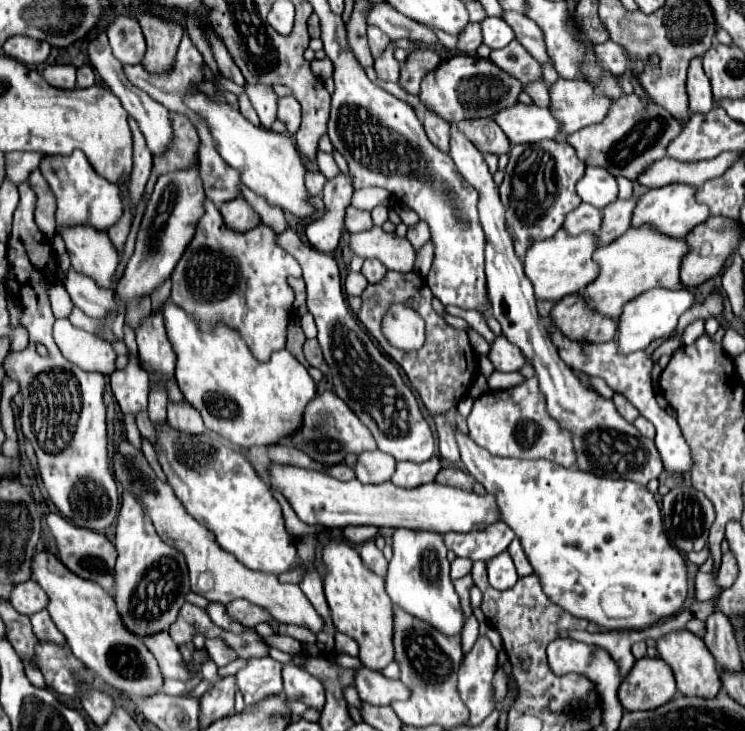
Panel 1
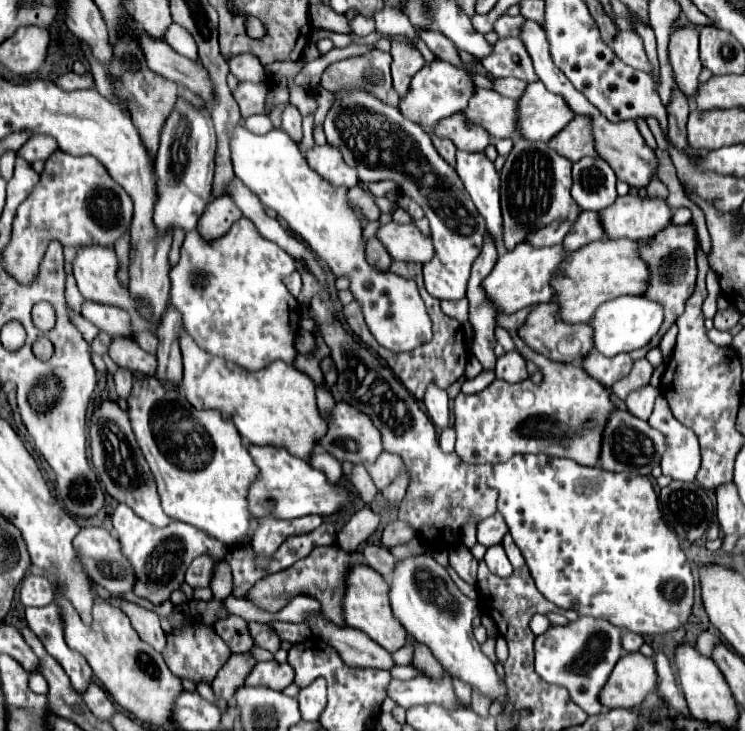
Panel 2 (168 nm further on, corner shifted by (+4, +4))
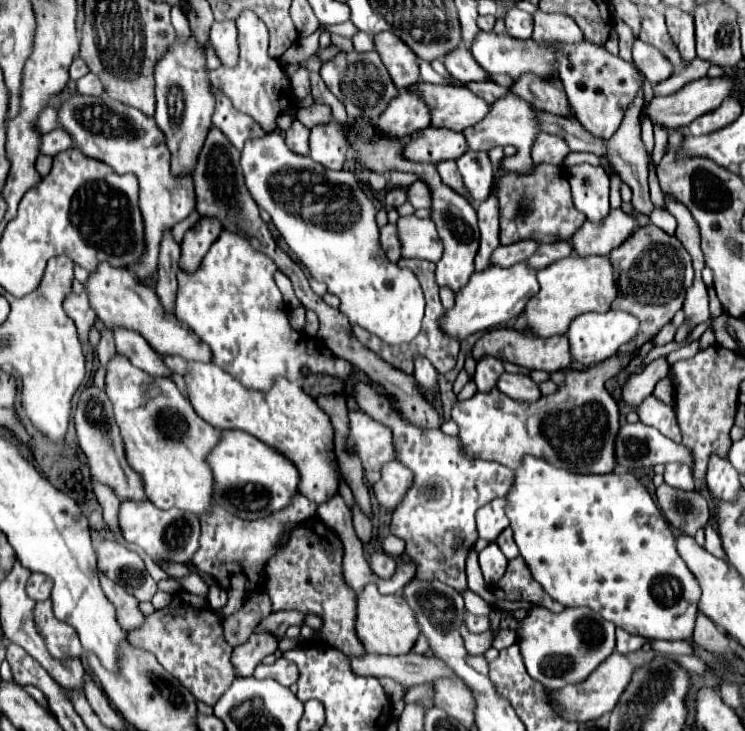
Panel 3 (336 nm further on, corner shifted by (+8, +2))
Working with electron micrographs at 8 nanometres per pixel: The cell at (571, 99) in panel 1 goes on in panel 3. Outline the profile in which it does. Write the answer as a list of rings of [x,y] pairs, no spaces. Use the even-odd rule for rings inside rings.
[[[508,93],[506,97],[498,99],[492,105],[492,111],[478,125],[472,125],[470,129],[464,131],[464,137],[468,141],[468,149],[472,149],[472,151],[490,151],[492,147],[514,145],[516,155],[512,157],[512,161],[506,163],[506,169],[528,171],[534,165],[532,159],[530,159],[530,149],[532,149],[532,145],[534,145],[534,141],[540,133],[540,113],[544,113],[544,111],[536,109],[526,99],[522,99],[514,93]]]

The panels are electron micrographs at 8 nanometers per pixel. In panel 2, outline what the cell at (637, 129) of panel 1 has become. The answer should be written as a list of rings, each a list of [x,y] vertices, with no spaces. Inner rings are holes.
[[[574,117],[558,135],[554,135],[548,143],[558,155],[578,161],[586,155],[596,155],[594,153],[594,141],[590,135],[590,119],[586,117]]]

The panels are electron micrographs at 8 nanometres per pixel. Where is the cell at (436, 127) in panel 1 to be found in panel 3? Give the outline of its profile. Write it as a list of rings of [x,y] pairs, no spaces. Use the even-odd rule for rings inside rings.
[[[440,161],[440,163],[436,165],[436,169],[438,169],[438,173],[440,173],[440,177],[442,177],[442,181],[444,181],[446,185],[454,187],[454,189],[456,189],[458,193],[462,193],[462,195],[468,195],[466,189],[464,189],[464,185],[462,185],[462,177],[460,177],[460,173],[458,173],[456,161]]]

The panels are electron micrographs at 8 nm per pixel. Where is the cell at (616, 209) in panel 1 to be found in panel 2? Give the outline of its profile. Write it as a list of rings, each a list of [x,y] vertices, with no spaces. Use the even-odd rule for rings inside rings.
[[[582,211],[582,215],[576,219],[576,223],[570,227],[568,235],[562,241],[562,247],[566,253],[572,253],[592,241],[604,239],[602,225],[598,221],[598,213],[594,211]]]

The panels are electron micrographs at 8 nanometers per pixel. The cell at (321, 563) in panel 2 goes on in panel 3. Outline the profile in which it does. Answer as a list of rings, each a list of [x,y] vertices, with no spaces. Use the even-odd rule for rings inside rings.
[[[318,517],[296,525],[292,529],[288,545],[280,549],[266,565],[266,575],[270,575],[272,611],[296,609],[302,613],[314,613],[322,617],[326,625],[324,629],[320,629],[322,641],[334,645],[346,655],[360,655],[364,653],[364,647],[354,633],[356,593],[352,587],[348,587],[342,575],[342,557],[342,541]]]

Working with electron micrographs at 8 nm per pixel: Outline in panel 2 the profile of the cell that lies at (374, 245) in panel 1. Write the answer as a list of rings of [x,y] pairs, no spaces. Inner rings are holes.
[[[392,221],[388,225],[382,225],[376,237],[384,243],[394,261],[426,263],[434,257],[432,237],[424,235],[414,223],[400,225]]]

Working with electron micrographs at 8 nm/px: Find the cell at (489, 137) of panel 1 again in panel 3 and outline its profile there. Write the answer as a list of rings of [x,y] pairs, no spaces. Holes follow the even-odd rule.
[[[430,125],[410,135],[404,155],[412,161],[440,163],[444,159],[458,159],[462,153],[466,153],[466,149],[468,145],[462,133]]]

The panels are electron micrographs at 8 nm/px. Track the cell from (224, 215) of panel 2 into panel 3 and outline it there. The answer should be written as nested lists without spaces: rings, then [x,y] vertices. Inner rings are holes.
[[[202,217],[186,235],[182,241],[182,257],[180,265],[188,271],[194,271],[198,263],[208,253],[210,245],[218,239],[222,233],[222,223],[216,217]]]

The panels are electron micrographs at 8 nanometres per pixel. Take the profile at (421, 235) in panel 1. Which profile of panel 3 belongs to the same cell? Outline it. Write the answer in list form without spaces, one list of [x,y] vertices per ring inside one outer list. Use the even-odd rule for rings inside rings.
[[[422,181],[412,183],[406,189],[406,195],[408,195],[408,203],[412,203],[414,209],[422,209],[422,207],[430,205],[430,191],[426,185],[422,185]]]

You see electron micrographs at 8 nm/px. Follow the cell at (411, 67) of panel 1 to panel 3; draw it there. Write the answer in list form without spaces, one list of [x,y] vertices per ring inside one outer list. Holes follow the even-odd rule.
[[[378,33],[374,35],[376,51],[380,53],[380,59],[384,61],[394,85],[398,89],[406,89],[420,81],[418,71],[418,57],[412,49],[408,49],[406,43],[398,41],[394,33]]]

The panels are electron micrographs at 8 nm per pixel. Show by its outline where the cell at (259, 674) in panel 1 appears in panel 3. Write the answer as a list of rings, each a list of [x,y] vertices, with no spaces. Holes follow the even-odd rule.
[[[278,659],[274,665],[264,665],[260,663],[256,669],[254,669],[254,677],[258,679],[274,679],[278,681],[280,685],[284,687],[290,687],[292,683],[296,683],[298,679],[298,669],[294,663],[286,661],[286,659]]]

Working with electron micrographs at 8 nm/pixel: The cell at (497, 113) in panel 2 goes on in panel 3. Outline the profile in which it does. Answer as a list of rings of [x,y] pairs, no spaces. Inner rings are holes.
[[[416,83],[410,89],[416,89],[426,99],[432,109],[432,125],[436,127],[464,131],[466,127],[482,121],[482,117],[492,109],[488,101],[466,87]]]

